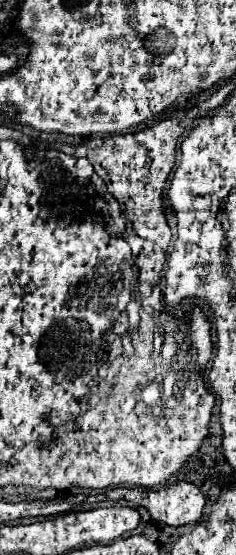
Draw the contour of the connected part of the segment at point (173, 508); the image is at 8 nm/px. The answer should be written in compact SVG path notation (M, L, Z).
M179 481L163 489L149 491L149 503L145 507L155 521L181 527L201 519L205 497L201 489L195 487L193 483Z

